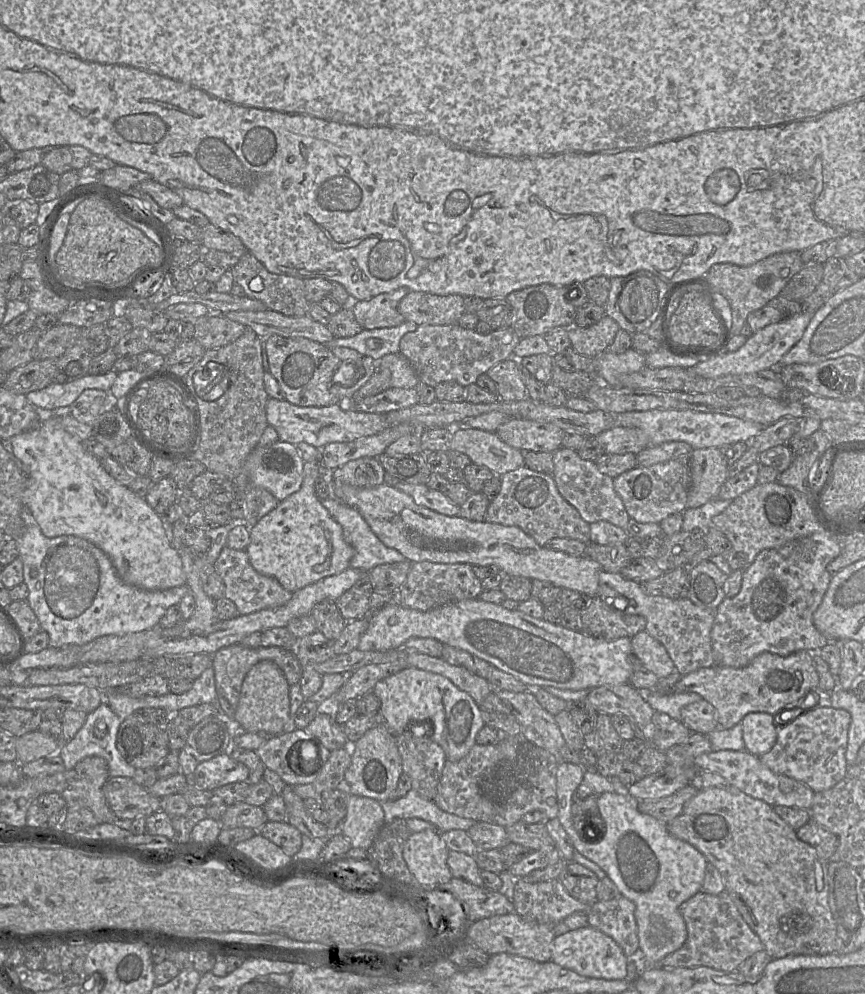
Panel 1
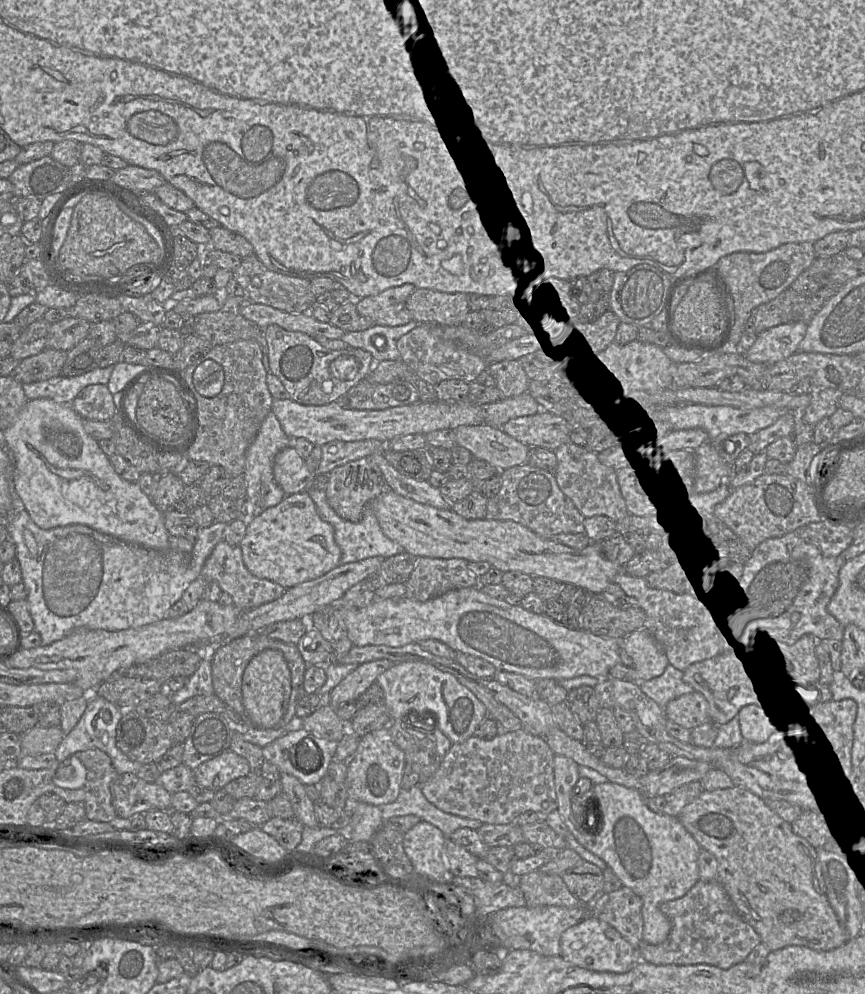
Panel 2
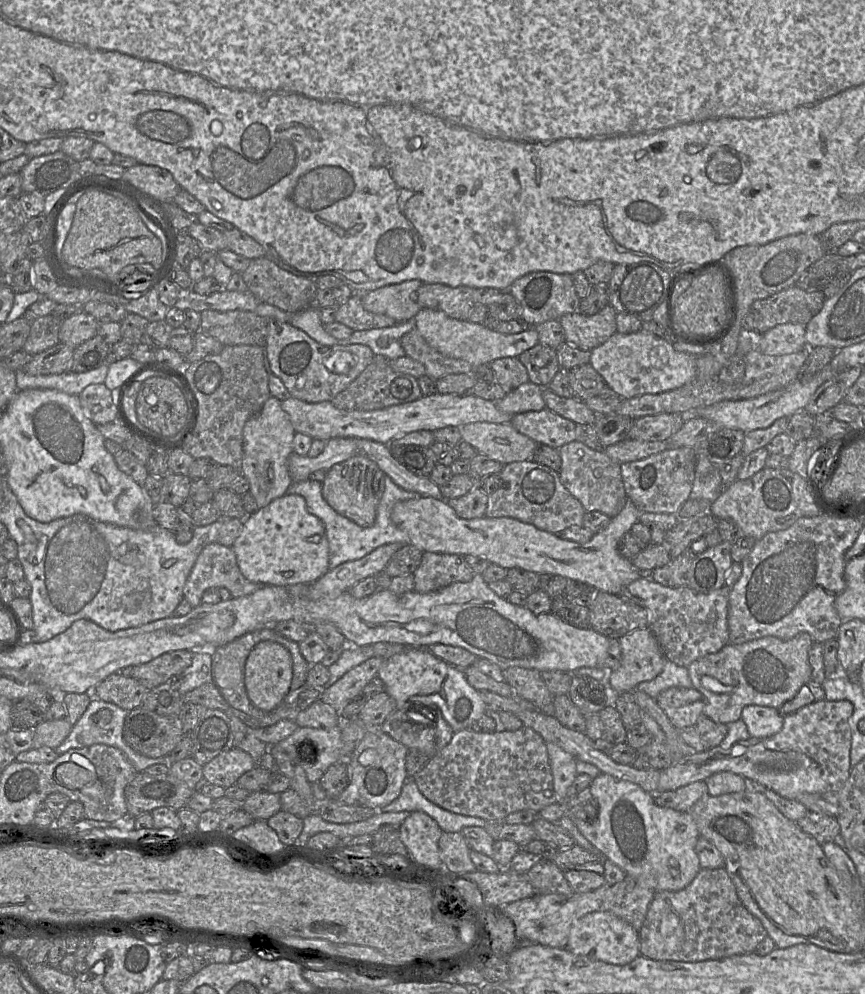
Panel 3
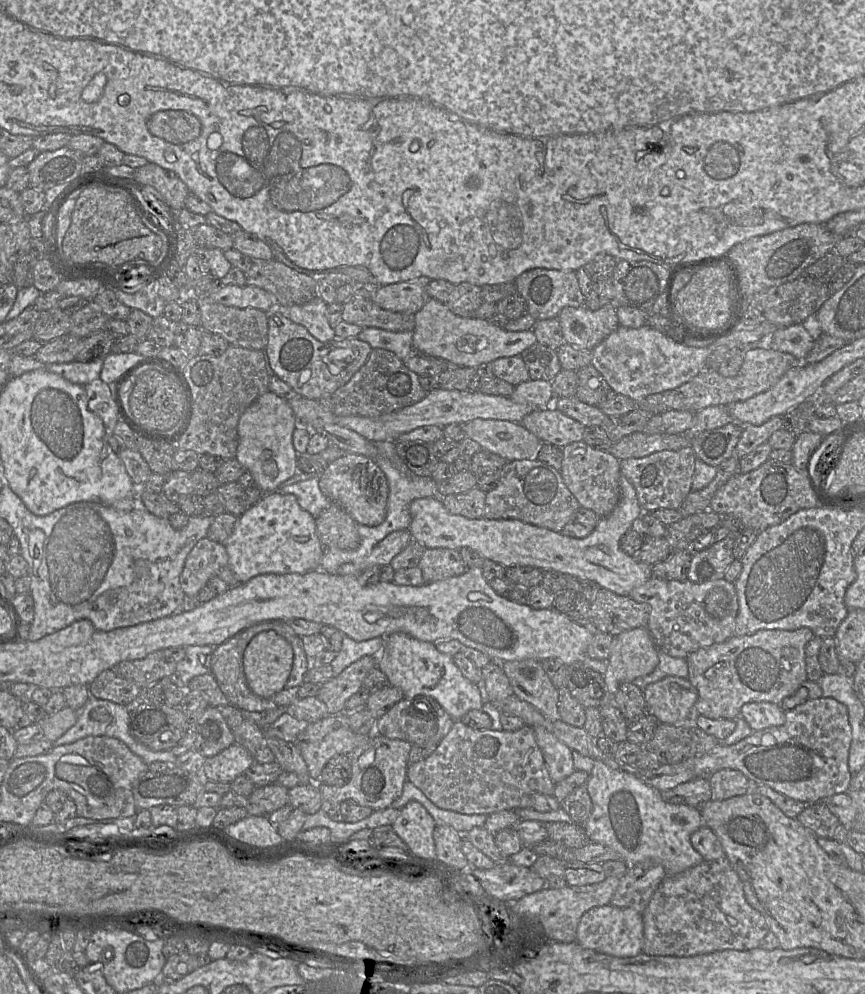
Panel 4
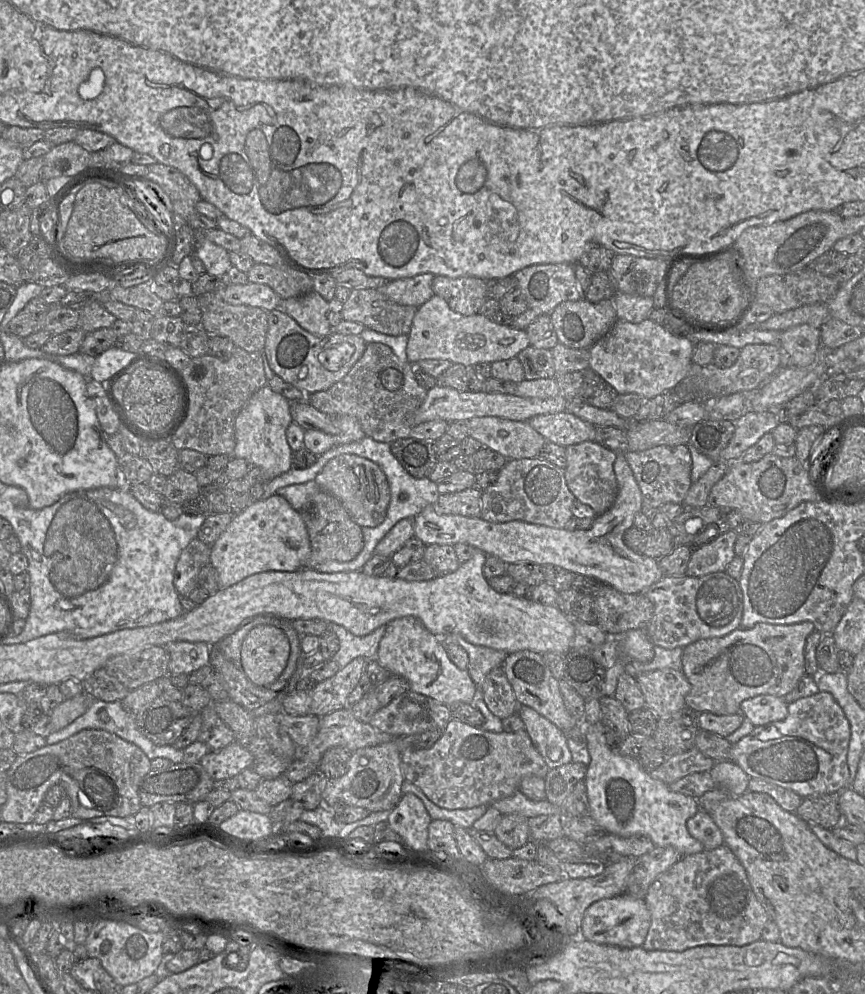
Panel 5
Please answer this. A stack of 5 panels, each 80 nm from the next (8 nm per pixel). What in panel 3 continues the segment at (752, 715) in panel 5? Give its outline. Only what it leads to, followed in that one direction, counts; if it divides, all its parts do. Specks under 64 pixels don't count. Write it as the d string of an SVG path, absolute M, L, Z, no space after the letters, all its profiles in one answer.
M747 705L743 708L741 719L747 726L750 737L766 739L778 733L784 722L779 709Z

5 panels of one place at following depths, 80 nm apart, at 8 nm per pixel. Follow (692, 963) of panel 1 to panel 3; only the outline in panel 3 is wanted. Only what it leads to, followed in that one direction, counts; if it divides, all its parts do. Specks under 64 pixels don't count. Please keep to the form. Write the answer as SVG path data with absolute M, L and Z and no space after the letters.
M701 868L684 889L655 893L639 930L640 955L658 961L719 960L752 953L767 936L761 921L738 898L725 868Z

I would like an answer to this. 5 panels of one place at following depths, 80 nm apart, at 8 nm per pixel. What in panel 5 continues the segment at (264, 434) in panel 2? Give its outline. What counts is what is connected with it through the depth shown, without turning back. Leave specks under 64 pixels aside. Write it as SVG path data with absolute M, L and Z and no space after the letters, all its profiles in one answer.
M268 385L263 386L255 392L238 414L235 421L235 448L233 458L246 460L251 466L258 467L268 474L268 480L279 476L291 469L291 450L286 430L292 423L291 402L281 394L274 392Z

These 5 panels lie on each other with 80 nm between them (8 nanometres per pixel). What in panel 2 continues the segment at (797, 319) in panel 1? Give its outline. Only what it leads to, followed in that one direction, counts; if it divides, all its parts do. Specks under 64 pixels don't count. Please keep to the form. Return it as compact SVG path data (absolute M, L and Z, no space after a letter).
M793 322L771 327L756 335L755 342L745 353L754 363L774 364L797 352L803 340L807 323Z

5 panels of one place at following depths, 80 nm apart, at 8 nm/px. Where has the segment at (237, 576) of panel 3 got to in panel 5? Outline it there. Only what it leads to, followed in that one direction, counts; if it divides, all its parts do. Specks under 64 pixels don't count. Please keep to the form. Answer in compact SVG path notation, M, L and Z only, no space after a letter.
M193 539L185 547L176 563L173 583L179 595L188 595L198 586L198 574L202 567L210 565L211 546Z

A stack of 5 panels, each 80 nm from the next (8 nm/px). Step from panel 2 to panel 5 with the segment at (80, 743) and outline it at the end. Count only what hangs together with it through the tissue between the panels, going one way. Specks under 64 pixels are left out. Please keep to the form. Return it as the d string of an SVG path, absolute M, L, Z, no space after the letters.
M93 699L87 711L83 715L75 719L71 724L64 727L63 729L52 732L45 738L46 743L48 745L56 744L84 729L100 729L114 733L122 739L138 746L150 760L156 758L166 758L169 759L173 764L183 762L183 750L177 749L173 745L159 746L146 738L138 730L135 724L135 720L125 712L121 705L121 701L106 702Z

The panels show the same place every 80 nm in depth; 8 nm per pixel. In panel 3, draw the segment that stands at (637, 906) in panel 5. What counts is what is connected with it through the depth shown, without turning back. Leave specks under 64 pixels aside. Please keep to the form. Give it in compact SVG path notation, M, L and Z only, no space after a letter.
M599 910L573 923L566 948L575 955L613 965L626 965L640 955L639 932L614 914Z

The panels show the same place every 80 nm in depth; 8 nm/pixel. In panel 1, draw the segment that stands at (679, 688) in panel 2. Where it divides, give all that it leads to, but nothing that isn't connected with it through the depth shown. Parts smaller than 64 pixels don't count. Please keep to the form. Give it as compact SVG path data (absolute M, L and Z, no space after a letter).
M675 670L666 678L659 679L657 688L643 690L645 699L651 707L660 713L665 713L671 718L681 721L681 710L702 697L694 692L671 693L672 687L682 678L682 675Z

